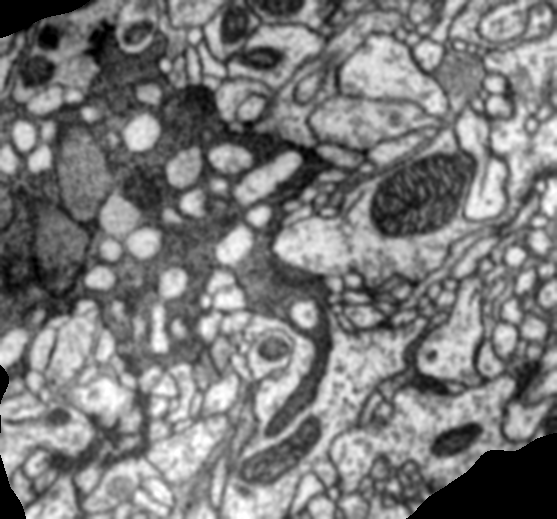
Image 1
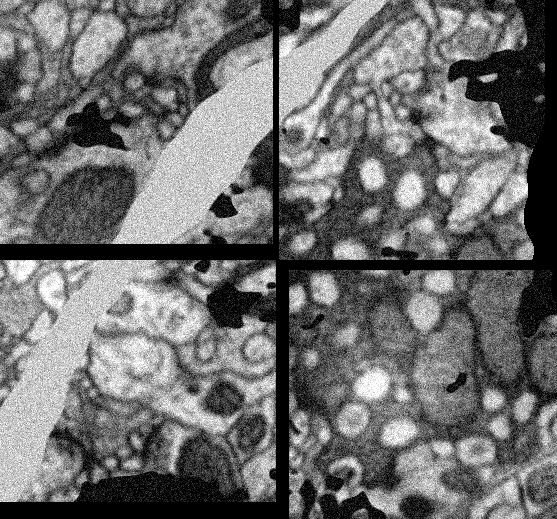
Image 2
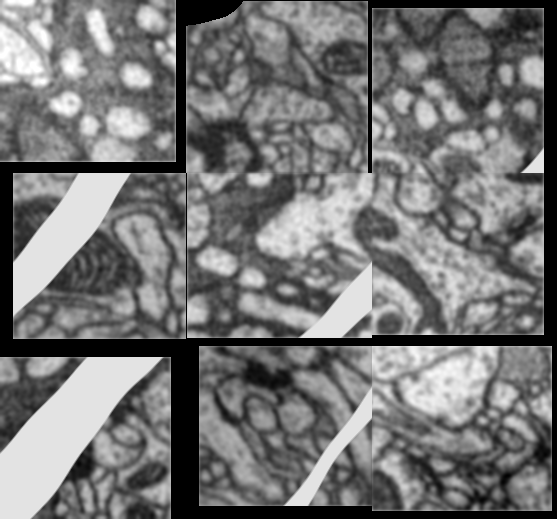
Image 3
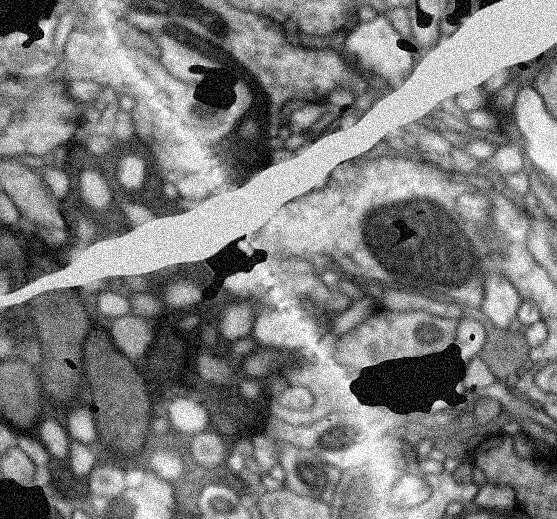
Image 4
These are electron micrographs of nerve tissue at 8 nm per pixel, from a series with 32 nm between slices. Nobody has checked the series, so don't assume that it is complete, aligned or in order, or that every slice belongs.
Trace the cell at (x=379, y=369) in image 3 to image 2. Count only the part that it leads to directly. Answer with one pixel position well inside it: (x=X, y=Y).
(x=162, y=310)

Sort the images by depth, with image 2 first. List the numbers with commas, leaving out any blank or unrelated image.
2, 4, 1, 3

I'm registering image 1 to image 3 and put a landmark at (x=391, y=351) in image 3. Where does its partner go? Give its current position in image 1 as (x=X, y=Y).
(x=350, y=122)

